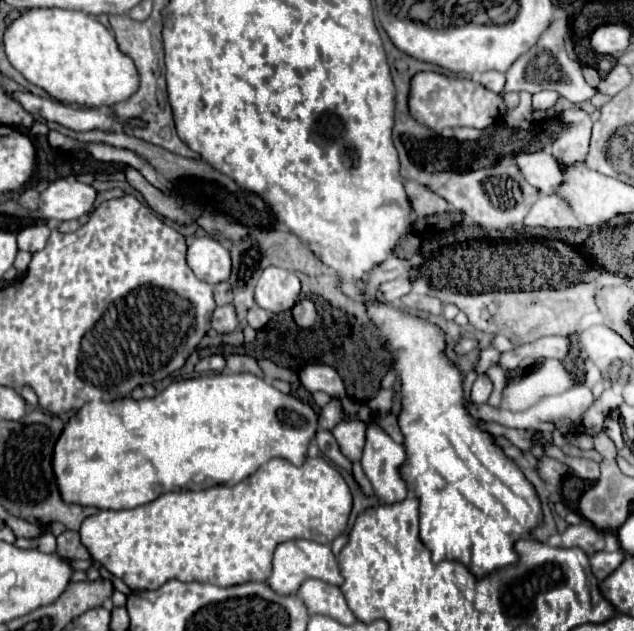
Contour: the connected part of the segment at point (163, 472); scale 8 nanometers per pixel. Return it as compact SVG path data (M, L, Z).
M212 374L212 376L200 376L200 378L188 378L180 382L172 382L166 390L156 394L154 398L144 398L144 400L134 400L134 398L118 398L110 402L90 402L84 404L64 426L62 434L56 440L54 454L52 454L52 470L58 482L60 496L66 504L80 504L80 506L92 506L98 510L124 510L124 508L136 508L148 502L154 502L158 496L174 492L174 490L206 490L218 484L238 484L240 480L248 478L252 472L256 472L258 466L268 462L270 458L278 456L288 460L294 466L300 466L306 456L306 448L310 440L314 438L314 432L318 428L318 416L316 412L300 402L294 396L282 394L276 390L272 384L266 380L254 376L254 374Z

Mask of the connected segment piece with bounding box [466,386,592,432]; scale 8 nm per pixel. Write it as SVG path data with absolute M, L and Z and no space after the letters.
M578 386L578 388L572 388L564 394L558 394L558 396L546 396L540 400L540 404L524 410L524 412L510 412L510 410L504 410L504 408L492 408L488 404L474 404L474 402L468 402L466 408L468 412L474 416L474 418L480 418L480 420L492 420L492 422L498 422L502 426L508 426L508 428L520 428L520 430L542 430L542 432L552 432L554 428L560 428L560 426L570 426L572 422L576 422L584 410L592 404L592 392L586 388L586 386Z

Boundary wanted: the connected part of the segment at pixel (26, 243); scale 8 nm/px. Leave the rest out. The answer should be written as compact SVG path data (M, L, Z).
M46 224L42 226L28 226L18 234L18 248L26 252L38 252L46 246L50 236L50 228Z

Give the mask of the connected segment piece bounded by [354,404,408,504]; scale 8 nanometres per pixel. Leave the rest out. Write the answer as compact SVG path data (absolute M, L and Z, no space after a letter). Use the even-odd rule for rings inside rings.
M362 404L354 418L366 424L366 446L364 446L364 452L362 452L362 460L360 460L360 462L362 462L364 474L366 474L368 480L372 482L372 488L374 488L376 496L382 498L382 500L388 502L388 504L404 500L406 494L408 494L406 480L402 478L402 472L400 472L400 468L404 468L404 464L406 464L404 446L402 446L402 444L396 444L396 442L376 424L374 412L372 412L372 408L370 408L368 404Z

